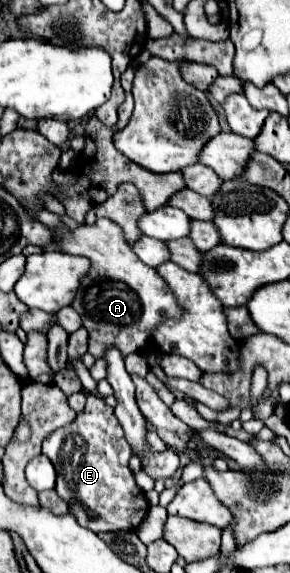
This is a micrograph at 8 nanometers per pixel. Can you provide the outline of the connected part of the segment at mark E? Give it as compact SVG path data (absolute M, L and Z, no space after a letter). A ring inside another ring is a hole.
M89 395L87 397L87 405L81 413L77 413L77 417L67 423L61 429L55 429L47 441L43 441L43 455L51 459L51 463L55 465L57 471L57 493L59 497L63 497L69 505L69 509L77 515L79 525L101 533L101 529L105 531L121 531L121 529L137 529L143 521L143 517L147 515L147 499L145 493L137 487L135 477L129 469L129 459L131 459L131 447L127 445L127 439L123 437L123 429L119 425L119 421L113 415L113 407L105 405L101 399Z

